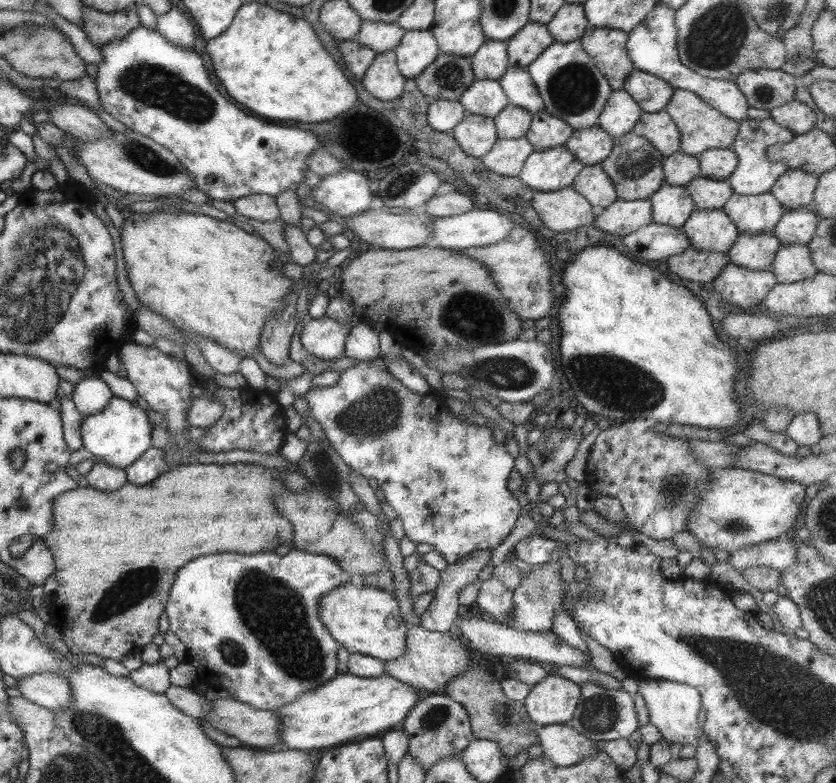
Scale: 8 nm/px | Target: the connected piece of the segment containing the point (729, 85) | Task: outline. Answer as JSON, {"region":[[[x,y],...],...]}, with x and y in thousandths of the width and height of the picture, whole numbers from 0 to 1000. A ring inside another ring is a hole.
{"region":[[[786,5],[766,31],[751,41],[748,64],[760,89],[785,97],[798,105],[803,112],[828,117],[846,135],[884,158],[894,151],[892,146],[897,135],[878,105],[843,100],[815,82],[809,63],[806,11],[798,6]]]}

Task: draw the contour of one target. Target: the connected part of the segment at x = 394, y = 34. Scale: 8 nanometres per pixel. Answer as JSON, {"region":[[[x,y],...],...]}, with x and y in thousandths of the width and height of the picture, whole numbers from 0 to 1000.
{"region":[[[444,27],[431,29],[426,52],[450,68],[471,64],[478,55],[483,38],[475,28],[461,31]]]}

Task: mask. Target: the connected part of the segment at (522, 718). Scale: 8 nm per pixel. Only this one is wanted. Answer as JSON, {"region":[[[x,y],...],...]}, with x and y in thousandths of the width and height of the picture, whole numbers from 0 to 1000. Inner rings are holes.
{"region":[[[559,854],[554,861],[536,868],[526,885],[547,895],[556,905],[567,943],[593,948],[602,966],[616,966],[644,950],[642,927],[632,916],[626,897],[608,893],[594,866],[587,866],[583,858]]]}

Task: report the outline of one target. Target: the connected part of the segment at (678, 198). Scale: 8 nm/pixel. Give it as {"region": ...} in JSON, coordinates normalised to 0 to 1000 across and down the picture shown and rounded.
{"region":[[[792,235],[776,253],[780,284],[813,292],[830,269],[822,241]]]}

